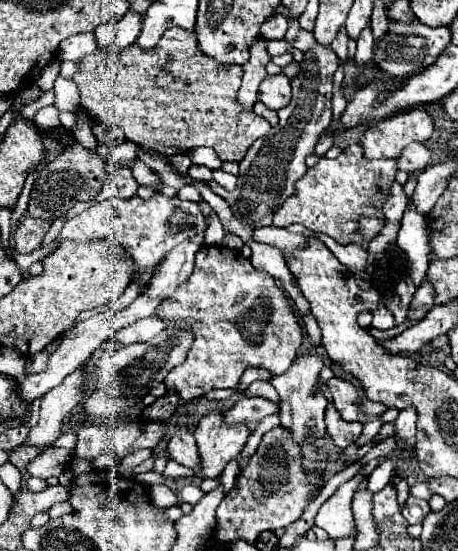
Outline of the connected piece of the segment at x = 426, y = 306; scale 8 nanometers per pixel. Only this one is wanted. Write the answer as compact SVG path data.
M424 277L424 281L416 289L416 293L412 297L412 303L408 307L408 319L406 319L406 323L410 323L410 325L418 323L434 307L434 297L436 295L432 295L432 283L428 281L428 277Z

